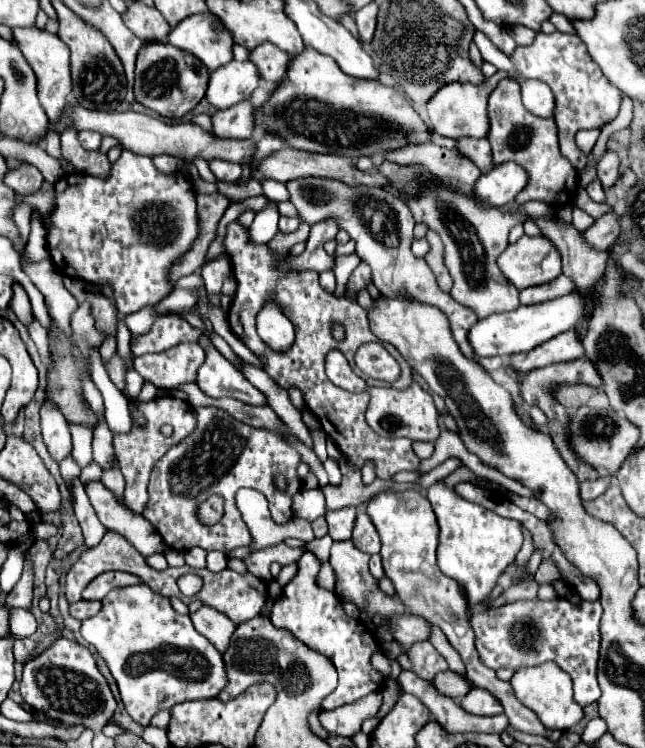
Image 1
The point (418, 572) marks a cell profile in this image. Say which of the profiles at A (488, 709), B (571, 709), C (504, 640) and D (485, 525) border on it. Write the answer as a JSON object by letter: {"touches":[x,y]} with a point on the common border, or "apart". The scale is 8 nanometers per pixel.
{"A":{"touches":[492,694]},"B":{"touches":[528,708]},"C":{"touches":[475,646]},"D":{"touches":[436,555]}}

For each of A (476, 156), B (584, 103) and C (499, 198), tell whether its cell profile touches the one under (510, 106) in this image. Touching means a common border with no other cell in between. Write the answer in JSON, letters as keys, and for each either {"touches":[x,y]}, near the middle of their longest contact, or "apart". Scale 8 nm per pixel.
{"A":{"touches":[490,150]},"B":{"touches":[558,136]},"C":{"touches":[522,168]}}

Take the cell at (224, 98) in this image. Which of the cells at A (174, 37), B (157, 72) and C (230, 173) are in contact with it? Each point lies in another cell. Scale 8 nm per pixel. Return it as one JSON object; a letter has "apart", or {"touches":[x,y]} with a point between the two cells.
{"A":{"touches":[220,65]},"B":{"touches":[207,84]},"C":"apart"}

